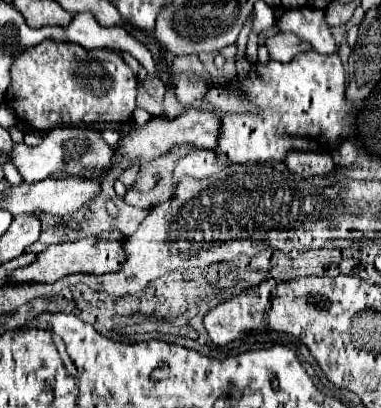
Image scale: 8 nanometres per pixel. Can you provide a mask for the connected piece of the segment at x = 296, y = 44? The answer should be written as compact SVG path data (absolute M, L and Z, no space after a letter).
M277 33L273 37L267 37L265 47L269 51L269 57L273 61L281 61L281 63L291 61L297 53L303 53L303 51L311 49L309 43L303 43L293 33Z

